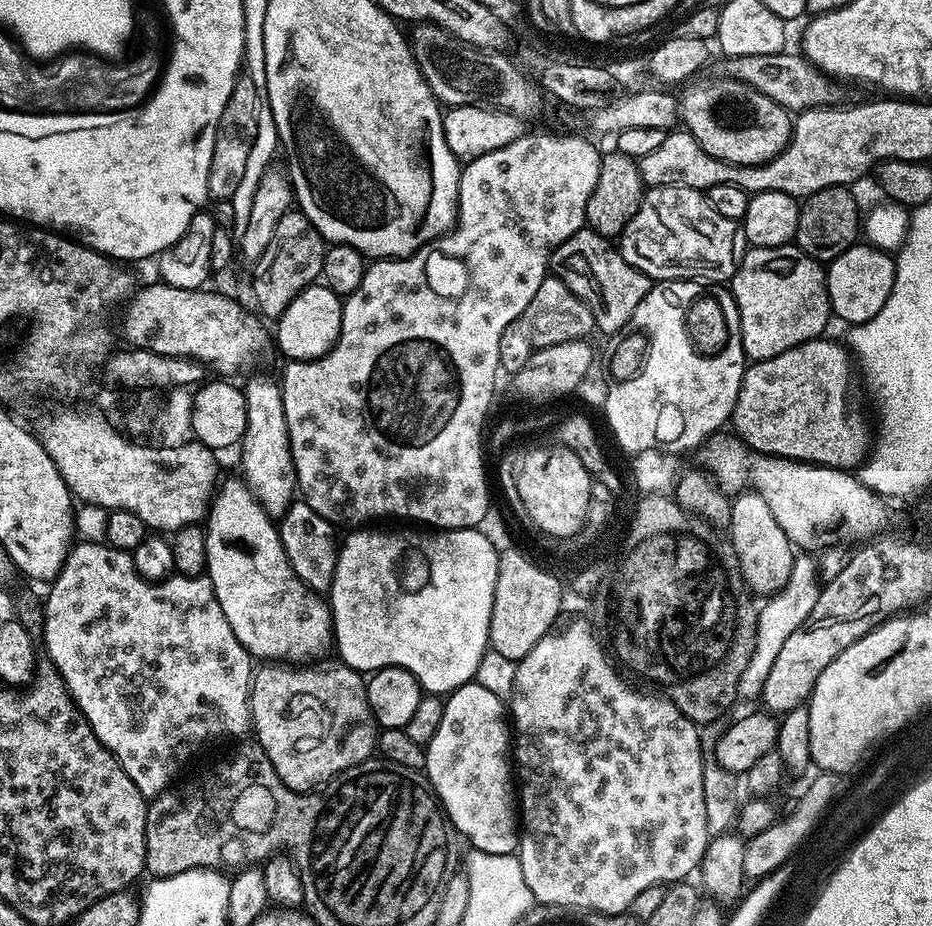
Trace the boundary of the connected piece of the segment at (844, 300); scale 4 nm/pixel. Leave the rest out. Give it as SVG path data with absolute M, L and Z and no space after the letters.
M855 242L833 258L826 268L828 282L828 305L835 319L845 320L845 325L864 324L890 298L896 273L895 259L887 251L873 247L868 242Z

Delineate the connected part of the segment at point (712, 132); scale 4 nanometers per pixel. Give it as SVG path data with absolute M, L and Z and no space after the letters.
M715 78L710 84L700 84L697 88L692 88L683 97L679 97L680 105L679 119L683 127L695 138L698 146L706 150L719 160L725 160L731 164L766 164L769 160L781 152L788 141L792 138L793 117L787 108L778 106L764 94L758 94L750 86L746 86L737 80L726 80Z

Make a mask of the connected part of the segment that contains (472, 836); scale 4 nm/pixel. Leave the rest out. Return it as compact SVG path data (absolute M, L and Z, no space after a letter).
M478 683L464 684L456 689L444 700L444 709L442 710L442 722L438 722L438 730L434 733L434 738L426 745L425 762L423 771L426 773L427 783L430 785L445 817L447 823L453 829L457 828L466 839L469 840L471 847L478 852L486 854L513 854L518 848L518 804L514 799L514 768L510 763L510 724L506 719L506 704L501 697L490 694L486 686Z

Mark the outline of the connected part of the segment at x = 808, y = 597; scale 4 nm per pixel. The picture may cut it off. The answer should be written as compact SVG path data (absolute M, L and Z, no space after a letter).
M798 554L793 557L790 578L786 586L778 593L773 593L757 611L756 633L753 635L754 645L746 668L739 676L737 695L742 698L759 697L763 693L766 675L769 674L775 658L778 656L786 638L790 636L809 616L820 597L820 581L816 576L816 566L808 554Z

